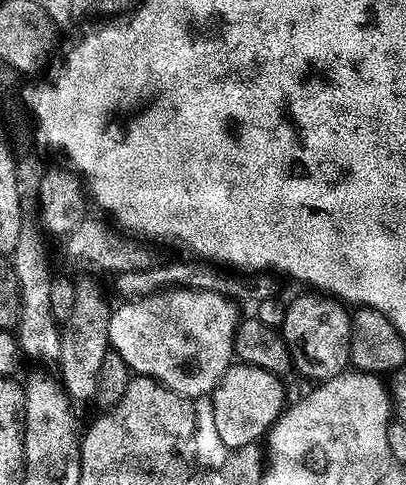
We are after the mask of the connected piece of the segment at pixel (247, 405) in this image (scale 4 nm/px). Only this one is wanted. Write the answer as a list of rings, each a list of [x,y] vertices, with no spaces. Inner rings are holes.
[[[241,362],[231,363],[229,370],[209,397],[210,416],[214,419],[214,432],[226,450],[258,444],[269,433],[284,411],[286,390],[275,373],[260,370],[260,366],[248,366]]]

